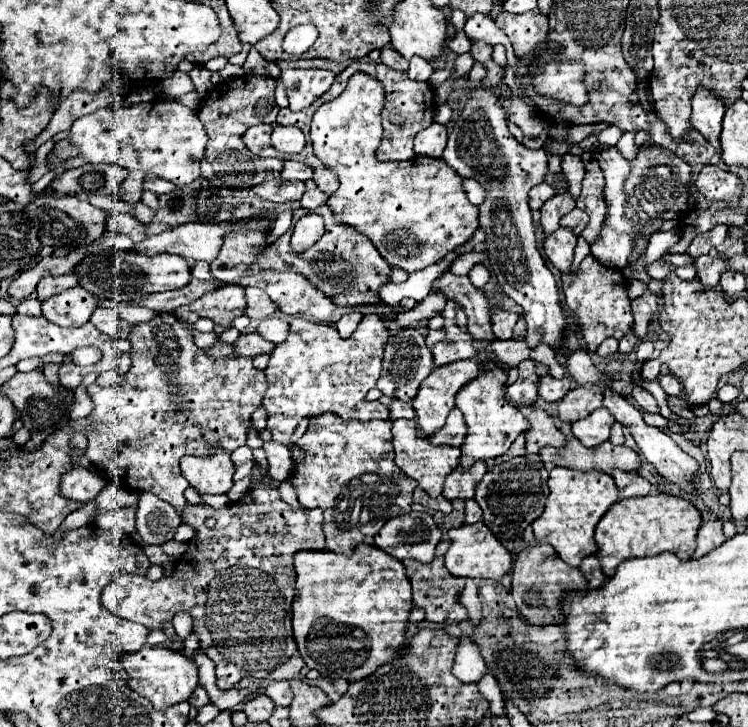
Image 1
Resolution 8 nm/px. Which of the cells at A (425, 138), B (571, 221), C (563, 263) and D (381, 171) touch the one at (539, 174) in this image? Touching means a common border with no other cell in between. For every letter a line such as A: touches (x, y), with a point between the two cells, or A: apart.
A: touches (446, 143)
B: apart
C: touches (544, 257)
D: touches (452, 168)

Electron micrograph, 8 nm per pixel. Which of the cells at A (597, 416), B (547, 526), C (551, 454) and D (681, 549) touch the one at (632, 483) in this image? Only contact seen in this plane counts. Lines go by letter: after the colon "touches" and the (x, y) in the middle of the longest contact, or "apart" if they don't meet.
A: apart
B: touches (615, 484)
C: touches (624, 471)
D: touches (636, 496)

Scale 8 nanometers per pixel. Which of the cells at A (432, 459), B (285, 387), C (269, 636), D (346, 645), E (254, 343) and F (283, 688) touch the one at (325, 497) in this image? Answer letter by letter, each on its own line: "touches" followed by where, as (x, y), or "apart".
A: touches (395, 461)
B: touches (352, 418)
C: touches (322, 524)
D: touches (353, 549)
E: apart
F: apart

